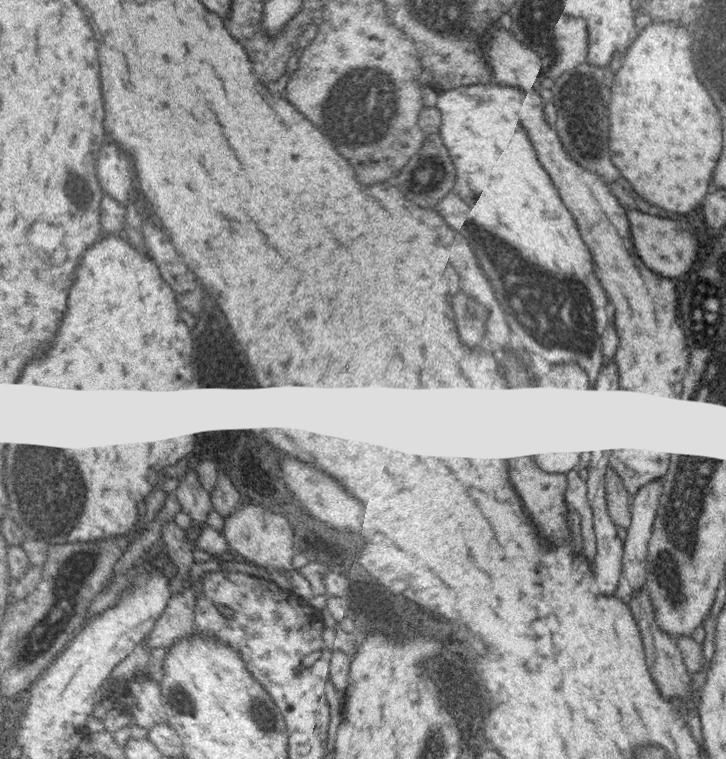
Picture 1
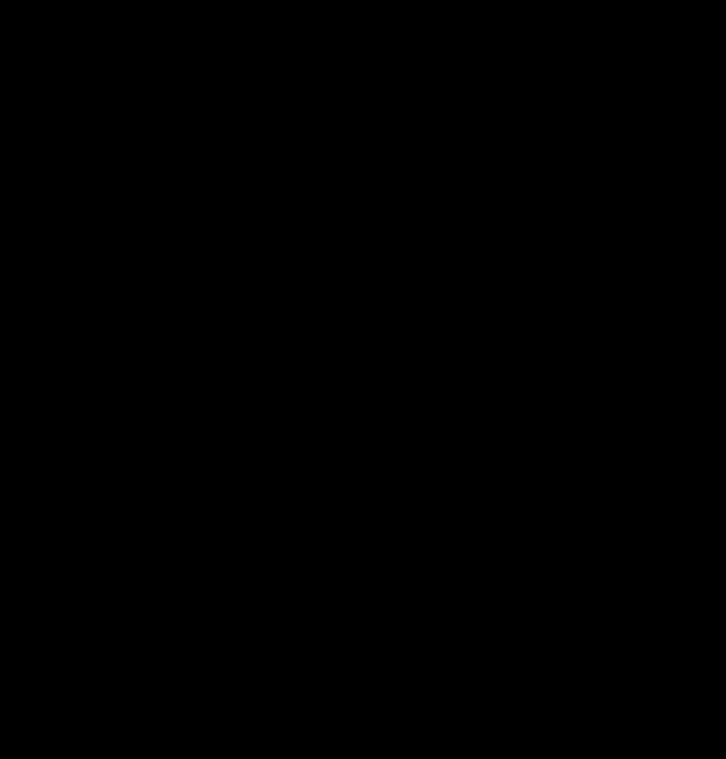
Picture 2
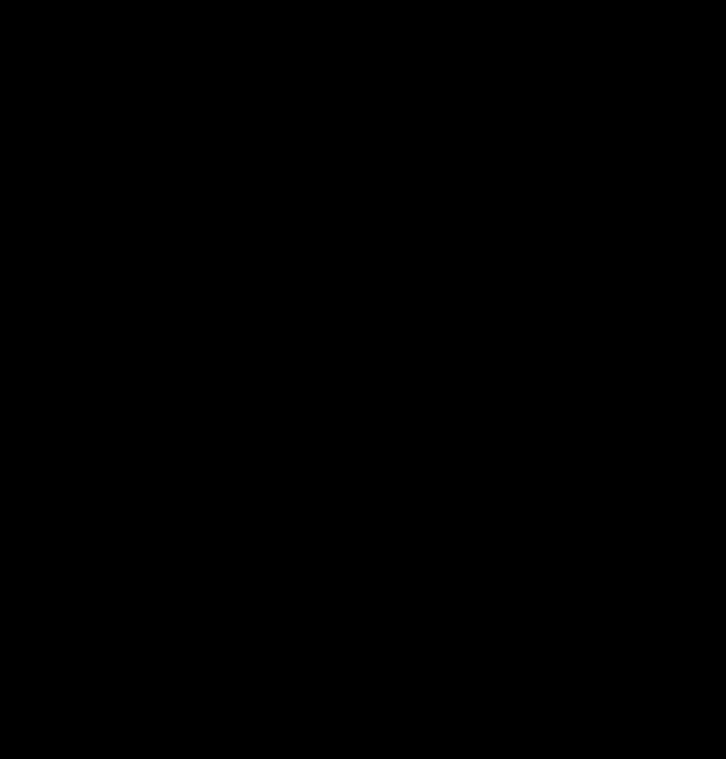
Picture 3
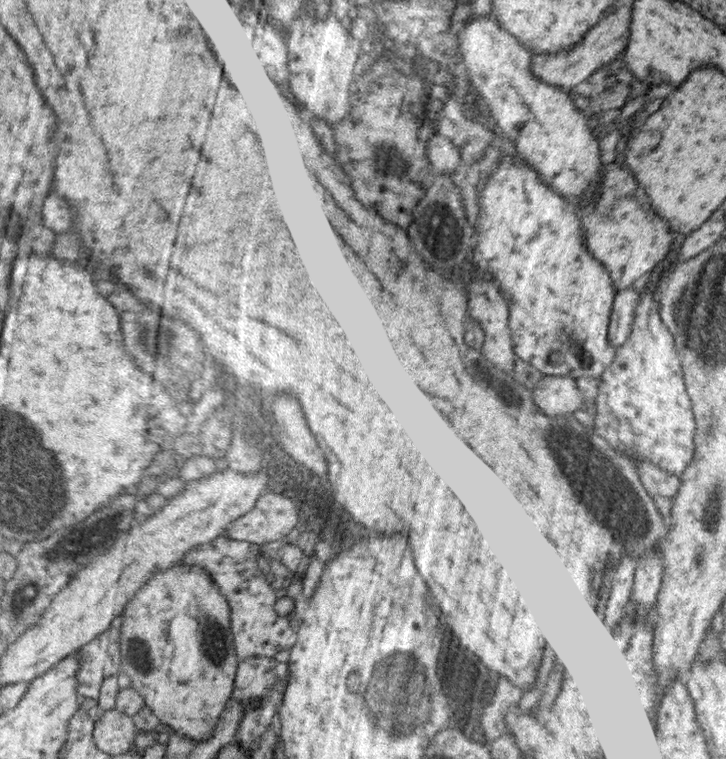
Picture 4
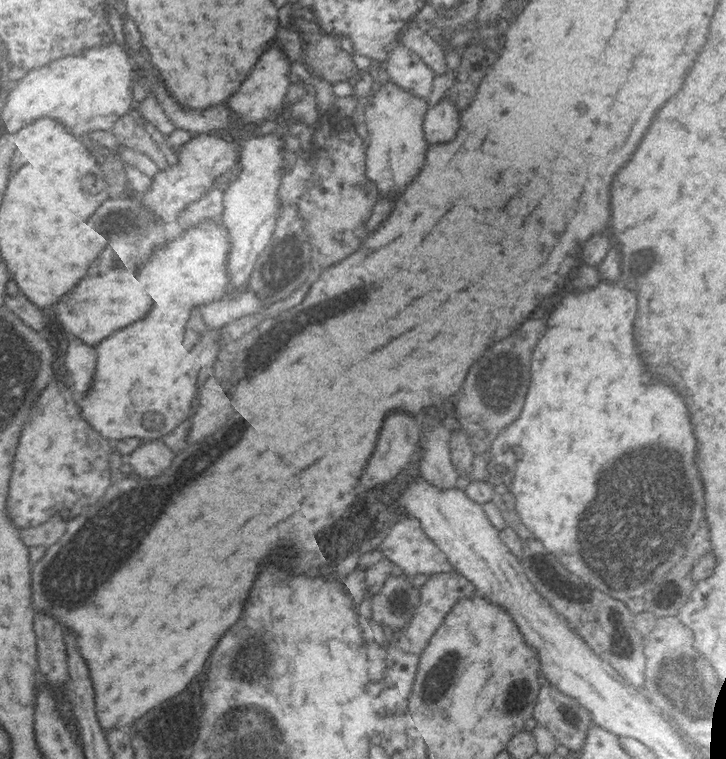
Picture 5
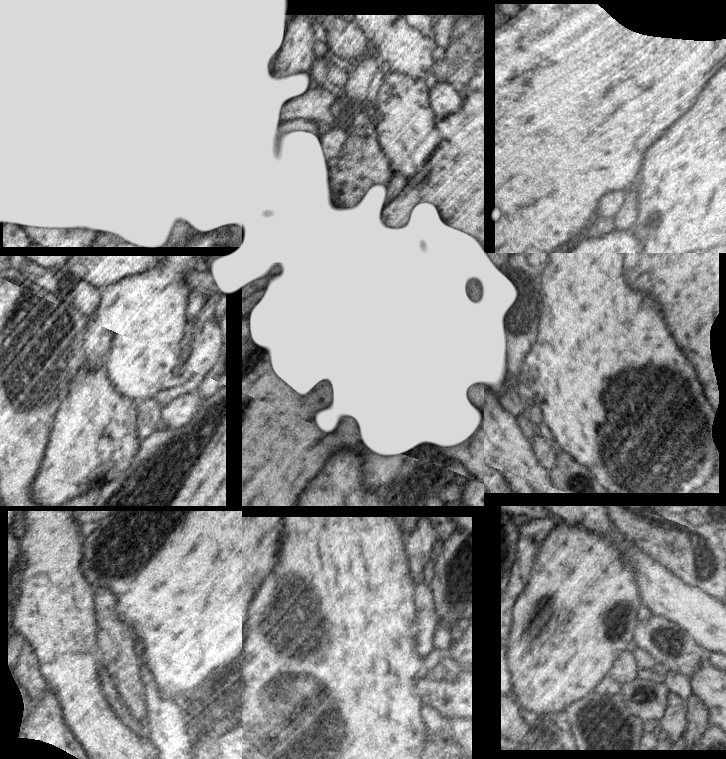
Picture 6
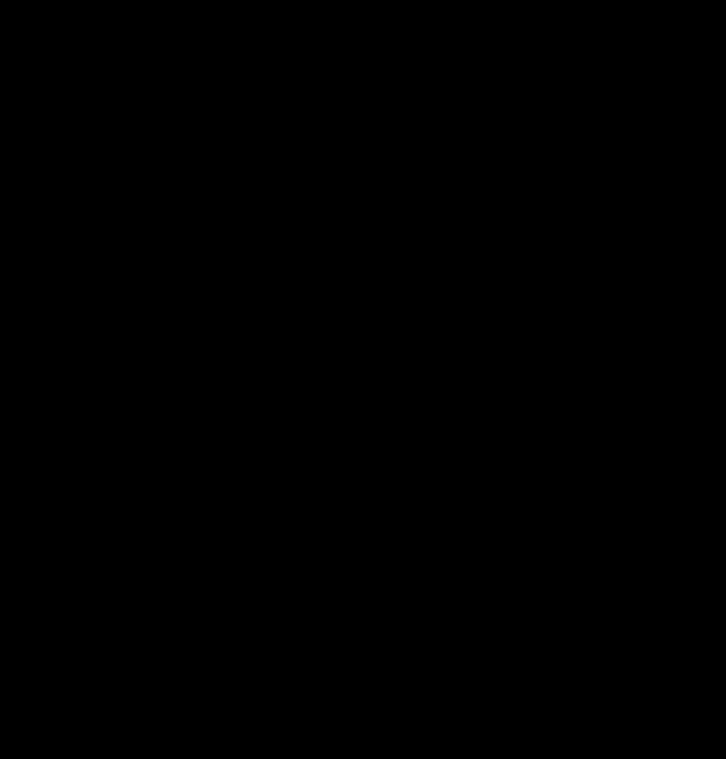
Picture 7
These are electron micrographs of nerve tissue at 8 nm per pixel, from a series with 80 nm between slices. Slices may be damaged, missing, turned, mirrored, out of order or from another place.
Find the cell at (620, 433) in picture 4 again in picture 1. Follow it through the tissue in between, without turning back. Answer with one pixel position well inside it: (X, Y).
(651, 359)

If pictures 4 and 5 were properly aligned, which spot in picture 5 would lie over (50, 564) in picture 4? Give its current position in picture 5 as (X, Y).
(599, 622)

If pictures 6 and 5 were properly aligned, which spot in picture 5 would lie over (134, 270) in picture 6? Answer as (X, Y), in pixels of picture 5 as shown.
(136, 324)

